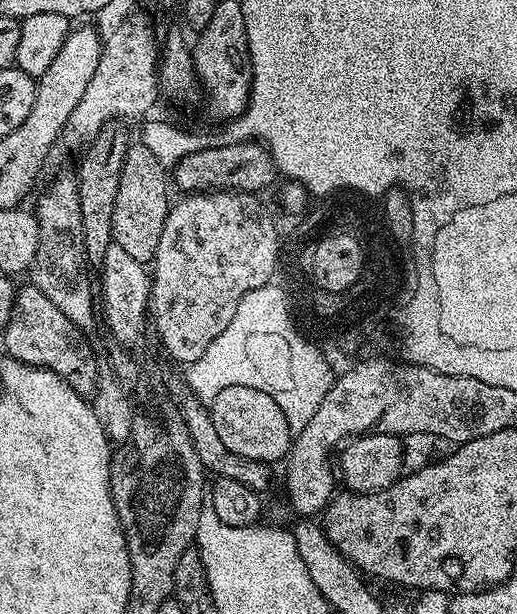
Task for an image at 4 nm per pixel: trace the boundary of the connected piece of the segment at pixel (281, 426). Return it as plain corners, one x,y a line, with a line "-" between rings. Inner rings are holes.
228,386
216,394
211,403
211,413
219,436
235,456
247,456
247,460
263,460
280,463
289,453
291,431
283,410
267,392
252,390
246,386

